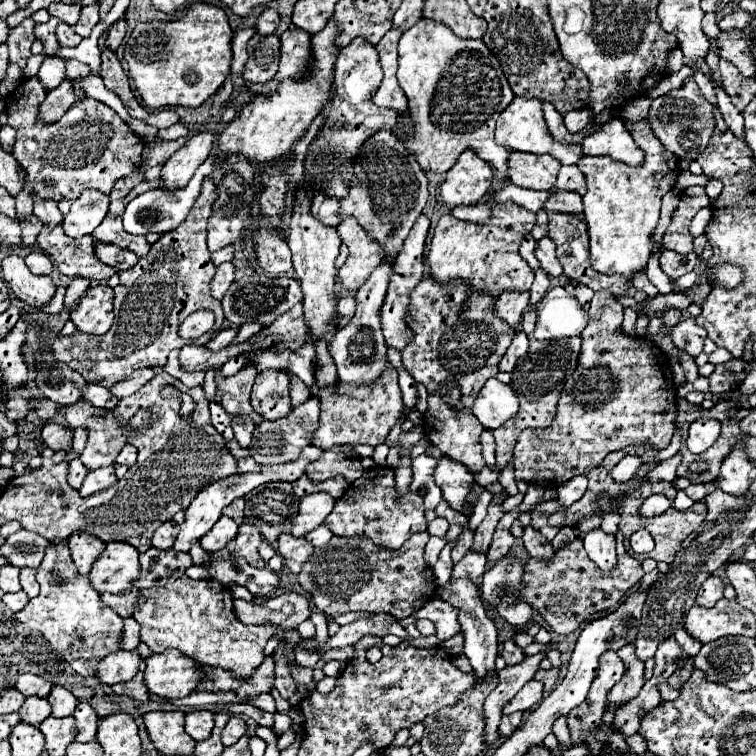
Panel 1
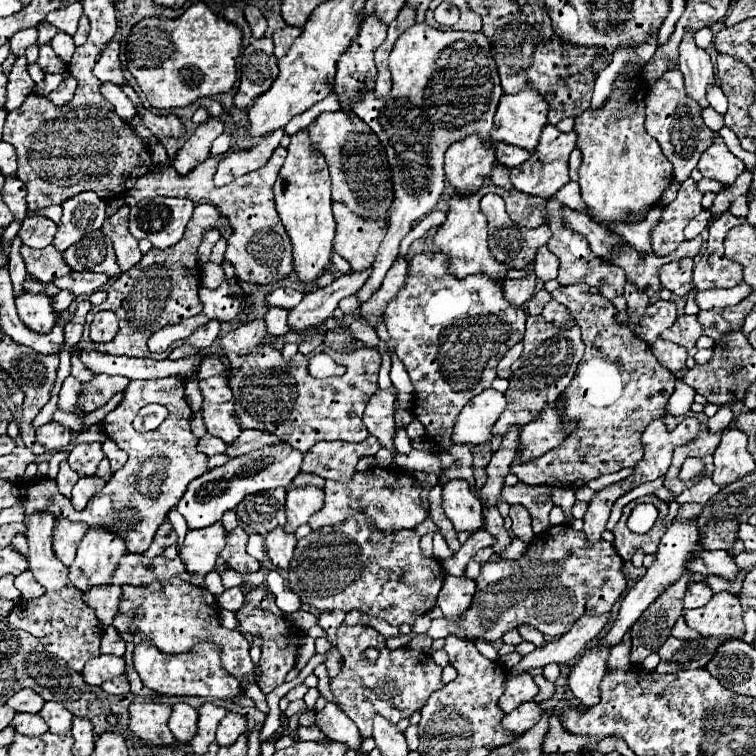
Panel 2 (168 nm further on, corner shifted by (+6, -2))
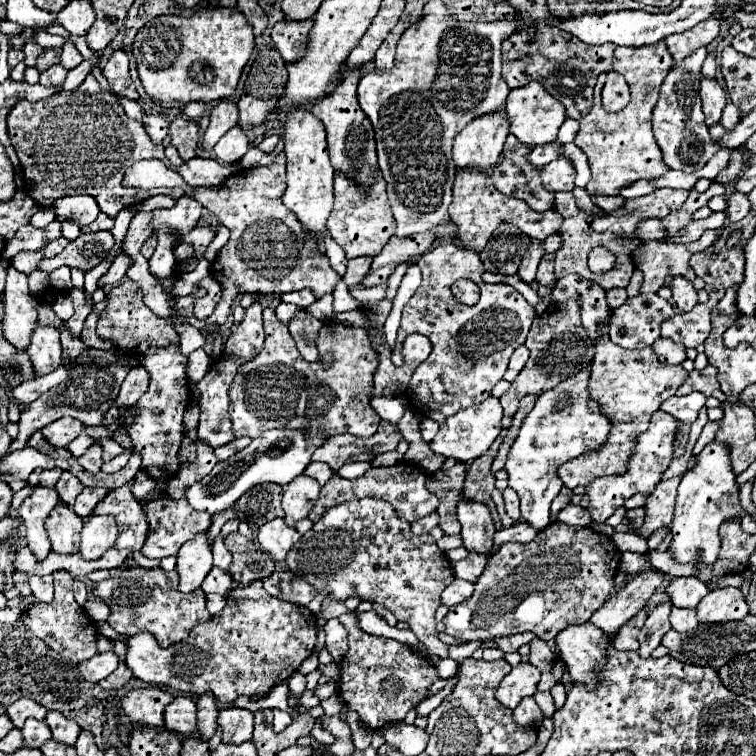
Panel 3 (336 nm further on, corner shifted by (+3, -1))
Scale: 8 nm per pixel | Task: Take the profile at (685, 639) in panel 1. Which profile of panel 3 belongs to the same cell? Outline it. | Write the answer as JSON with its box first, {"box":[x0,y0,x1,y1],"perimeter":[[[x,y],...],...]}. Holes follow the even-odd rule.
{"box":[671,608,697,632],"perimeter":[[[673,608],[671,610],[671,626],[673,630],[677,632],[689,632],[693,628],[697,628],[697,618],[695,618],[695,610],[689,610],[689,608]]]}

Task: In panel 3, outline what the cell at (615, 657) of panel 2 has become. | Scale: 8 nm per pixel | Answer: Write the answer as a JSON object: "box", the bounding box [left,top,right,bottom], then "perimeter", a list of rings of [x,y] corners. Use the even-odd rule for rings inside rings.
{"box":[613,610,647,650],"perimeter":[[[641,610],[637,616],[633,616],[629,622],[625,622],[613,640],[613,648],[615,650],[637,650],[639,648],[637,634],[639,634],[645,618],[647,618],[647,614],[645,614],[645,610]]]}

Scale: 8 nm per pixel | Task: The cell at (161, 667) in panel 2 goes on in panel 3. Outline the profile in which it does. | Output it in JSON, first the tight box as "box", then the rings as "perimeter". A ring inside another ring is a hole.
{"box":[125,580,317,704],"perimeter":[[[255,580],[249,586],[239,586],[229,592],[227,606],[223,608],[221,616],[213,616],[209,622],[195,626],[193,632],[179,644],[173,644],[169,648],[161,648],[153,634],[141,632],[137,636],[131,636],[127,642],[127,658],[125,664],[133,672],[135,678],[155,684],[155,686],[167,686],[177,692],[187,694],[205,694],[213,692],[219,702],[229,704],[239,696],[267,696],[273,686],[279,682],[285,682],[299,666],[301,662],[313,654],[317,642],[317,624],[313,626],[313,614],[303,606],[293,606],[291,602],[273,598],[269,592],[265,592],[263,582]]]}

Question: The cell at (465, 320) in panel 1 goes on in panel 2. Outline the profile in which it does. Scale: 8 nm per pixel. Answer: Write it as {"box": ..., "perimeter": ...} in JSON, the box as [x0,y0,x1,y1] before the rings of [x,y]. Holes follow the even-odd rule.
{"box":[384,251,526,447],"perimeter":[[[426,251],[426,253],[420,253],[420,255],[414,255],[410,259],[410,271],[408,271],[408,277],[406,277],[406,283],[402,287],[402,291],[388,303],[386,311],[384,311],[384,323],[388,327],[388,333],[392,339],[396,339],[396,353],[398,357],[402,359],[404,363],[404,369],[408,371],[410,375],[410,381],[414,385],[414,417],[418,421],[424,423],[426,427],[426,435],[430,437],[430,441],[436,445],[436,447],[450,447],[452,441],[450,441],[450,433],[452,433],[452,427],[454,427],[454,419],[458,417],[458,413],[462,411],[462,407],[472,399],[476,397],[478,393],[482,393],[484,389],[488,389],[492,385],[492,381],[496,379],[496,365],[498,361],[506,355],[506,351],[520,343],[522,337],[524,337],[524,325],[526,325],[526,313],[522,307],[510,307],[510,303],[506,303],[504,295],[502,295],[502,283],[494,283],[494,279],[486,279],[486,275],[468,275],[466,279],[456,279],[454,275],[450,275],[446,271],[446,255],[442,255],[440,251]]]}

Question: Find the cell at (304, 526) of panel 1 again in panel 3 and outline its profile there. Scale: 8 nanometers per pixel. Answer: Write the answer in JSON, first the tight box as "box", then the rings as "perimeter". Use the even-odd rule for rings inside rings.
{"box":[283,476,321,526],"perimeter":[[[309,476],[295,478],[293,482],[289,482],[289,486],[285,486],[283,510],[287,526],[295,526],[299,520],[307,518],[307,514],[313,510],[319,498],[319,490],[321,490],[319,482]]]}

